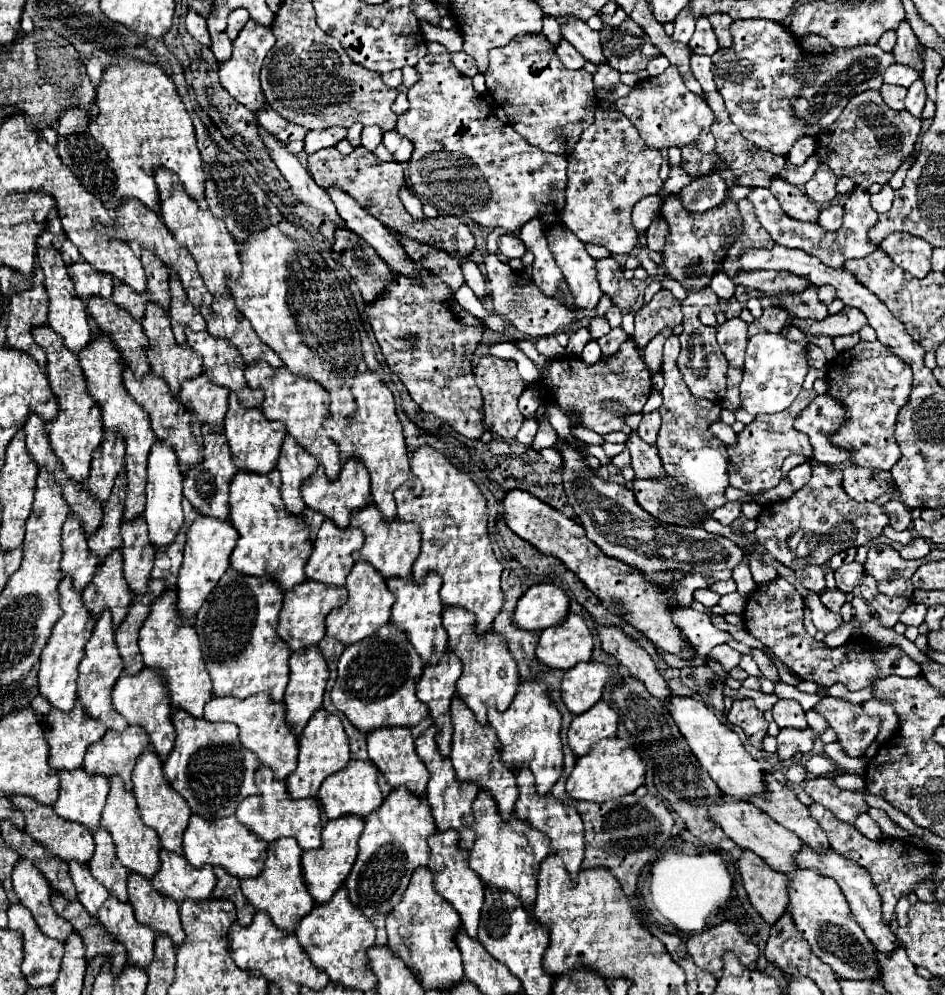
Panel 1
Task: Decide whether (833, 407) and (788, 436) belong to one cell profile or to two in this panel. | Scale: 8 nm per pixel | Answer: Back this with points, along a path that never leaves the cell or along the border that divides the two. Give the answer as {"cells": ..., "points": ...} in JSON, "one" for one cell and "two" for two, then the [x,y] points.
{"cells":"two","points":[[811,460],[813,445],[810,438],[806,434],[795,430],[794,423],[803,413],[803,410],[818,395]]}

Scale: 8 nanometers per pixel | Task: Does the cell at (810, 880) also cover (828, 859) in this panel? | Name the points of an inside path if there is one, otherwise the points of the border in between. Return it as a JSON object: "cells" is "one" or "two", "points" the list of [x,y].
{"cells":"two","points":[[796,865],[806,869],[812,868],[823,876],[833,878],[839,885],[841,892],[845,895],[852,916]]}

